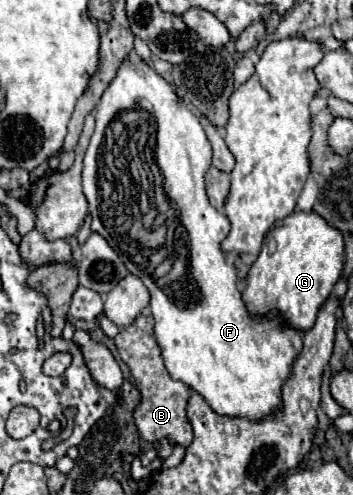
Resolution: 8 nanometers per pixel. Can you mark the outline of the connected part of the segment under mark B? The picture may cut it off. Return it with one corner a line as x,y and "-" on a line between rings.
140,314
130,326
122,328
116,334
114,344
122,362
130,368
134,384
140,392
140,402
134,408
134,424
140,432
140,438
152,444
168,438
172,444
188,448
192,444
192,426
186,416
186,404
190,394
182,382
170,378
164,366
160,346
154,338
154,318
150,314

